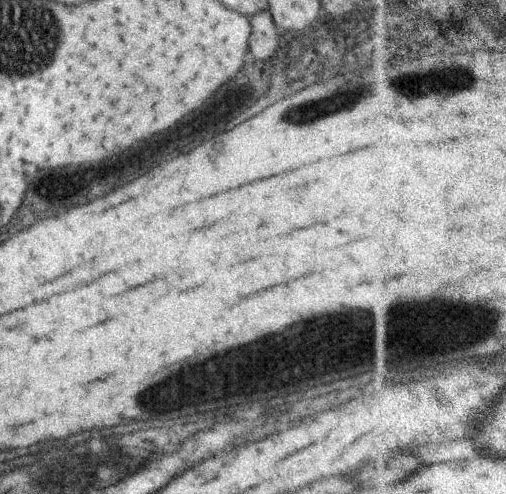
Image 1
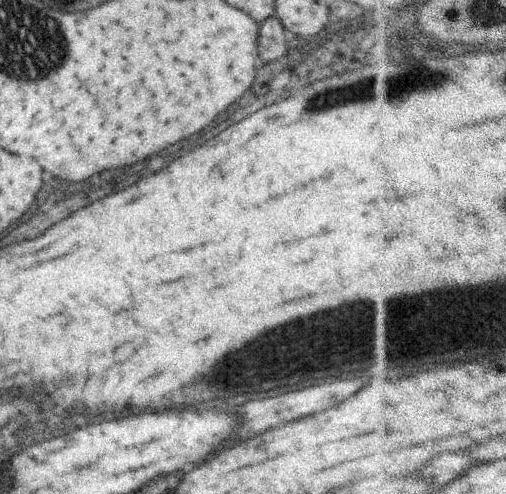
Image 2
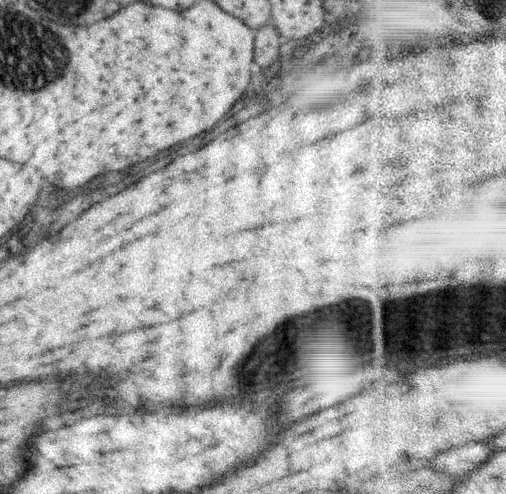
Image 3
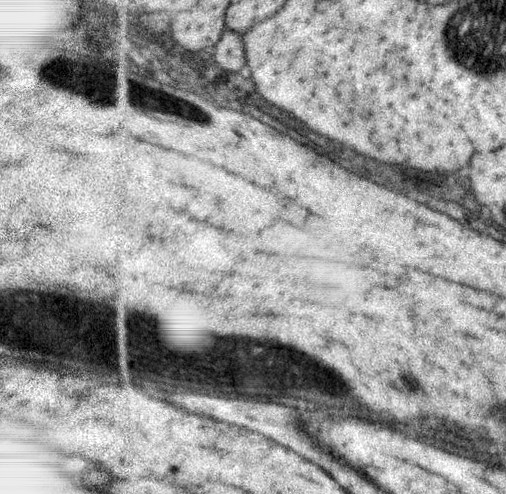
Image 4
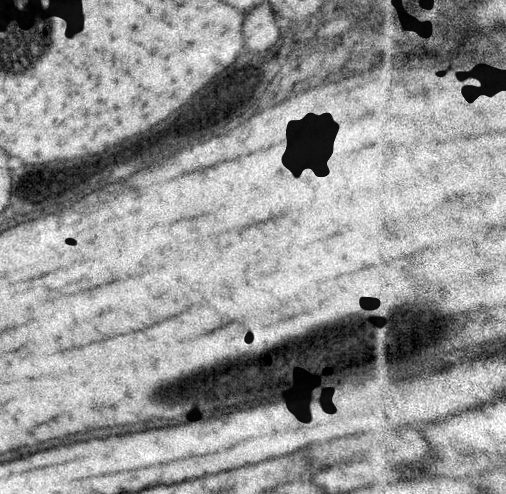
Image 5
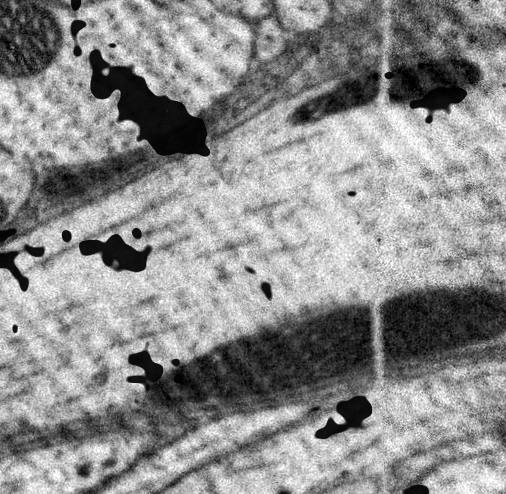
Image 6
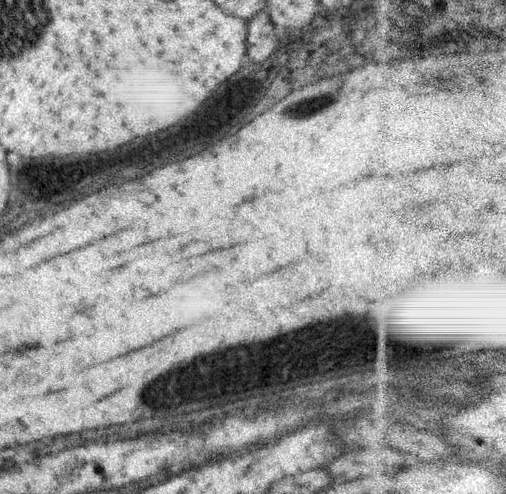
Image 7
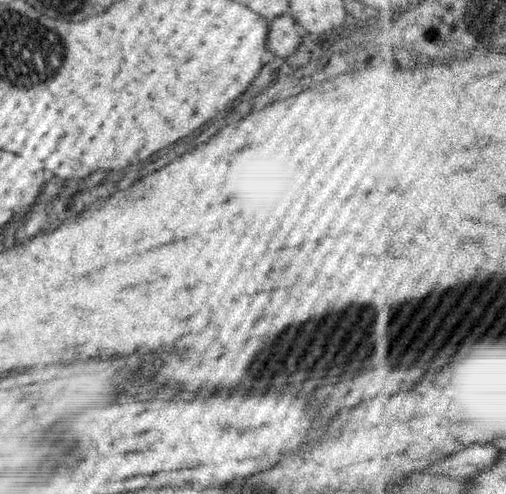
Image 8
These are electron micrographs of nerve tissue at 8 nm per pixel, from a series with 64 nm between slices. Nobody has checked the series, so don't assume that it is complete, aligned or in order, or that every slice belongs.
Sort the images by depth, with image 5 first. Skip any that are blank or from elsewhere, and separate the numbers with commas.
5, 7, 1, 6, 4, 2, 3, 8

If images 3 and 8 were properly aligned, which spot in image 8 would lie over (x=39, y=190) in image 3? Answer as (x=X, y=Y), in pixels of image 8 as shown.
(x=39, y=181)

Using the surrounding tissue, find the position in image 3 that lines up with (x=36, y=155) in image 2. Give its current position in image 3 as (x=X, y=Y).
(x=30, y=162)

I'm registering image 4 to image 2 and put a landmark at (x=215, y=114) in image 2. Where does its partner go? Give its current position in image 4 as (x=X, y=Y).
(x=293, y=119)

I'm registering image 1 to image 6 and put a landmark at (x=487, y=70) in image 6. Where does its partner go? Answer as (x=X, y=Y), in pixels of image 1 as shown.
(x=485, y=71)

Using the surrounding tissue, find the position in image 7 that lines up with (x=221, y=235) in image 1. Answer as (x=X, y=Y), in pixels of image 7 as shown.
(x=226, y=232)

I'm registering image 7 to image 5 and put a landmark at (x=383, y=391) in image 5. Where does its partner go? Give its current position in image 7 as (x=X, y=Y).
(x=381, y=388)

